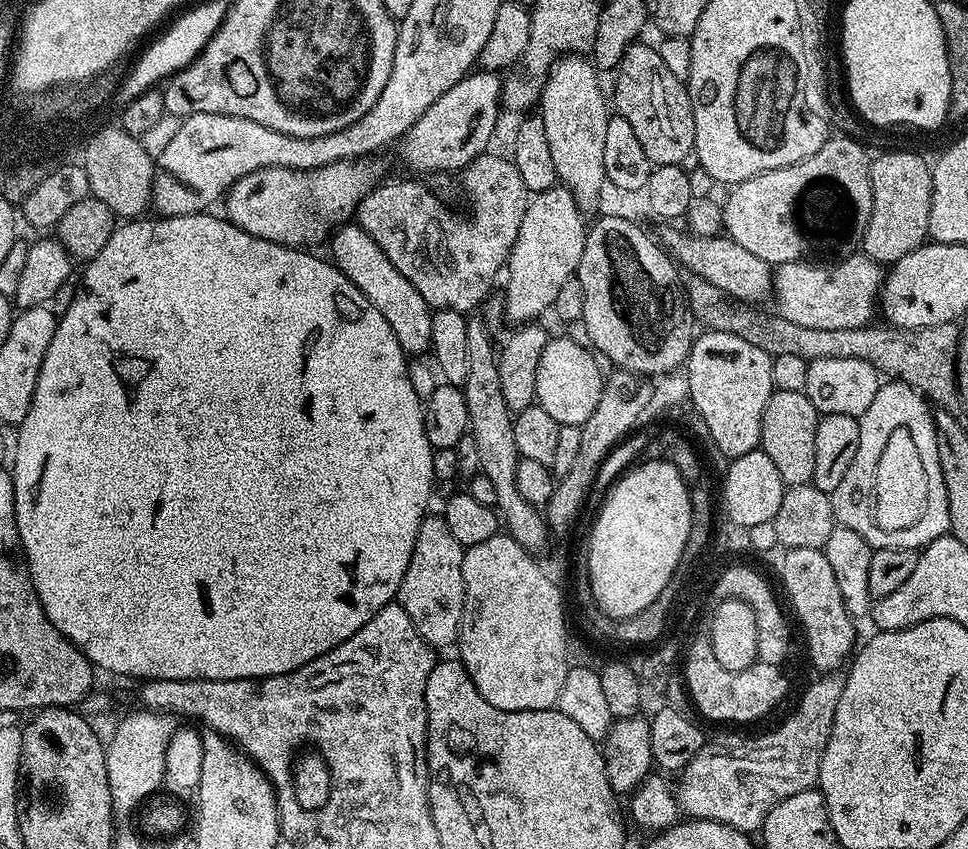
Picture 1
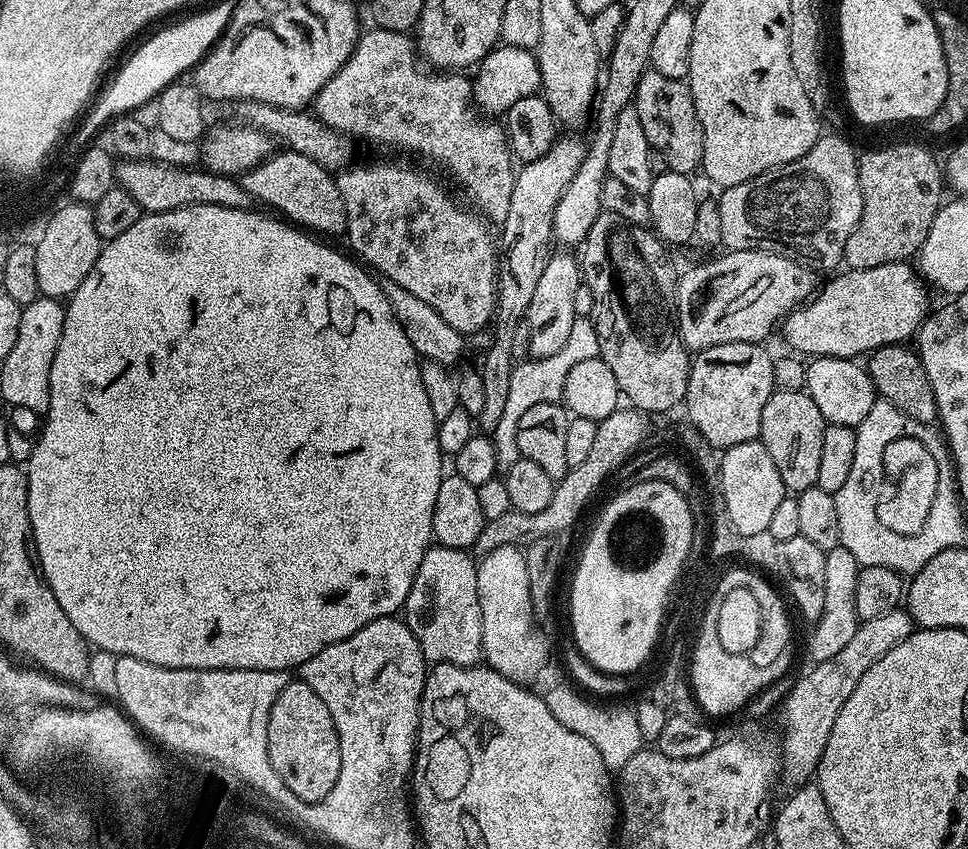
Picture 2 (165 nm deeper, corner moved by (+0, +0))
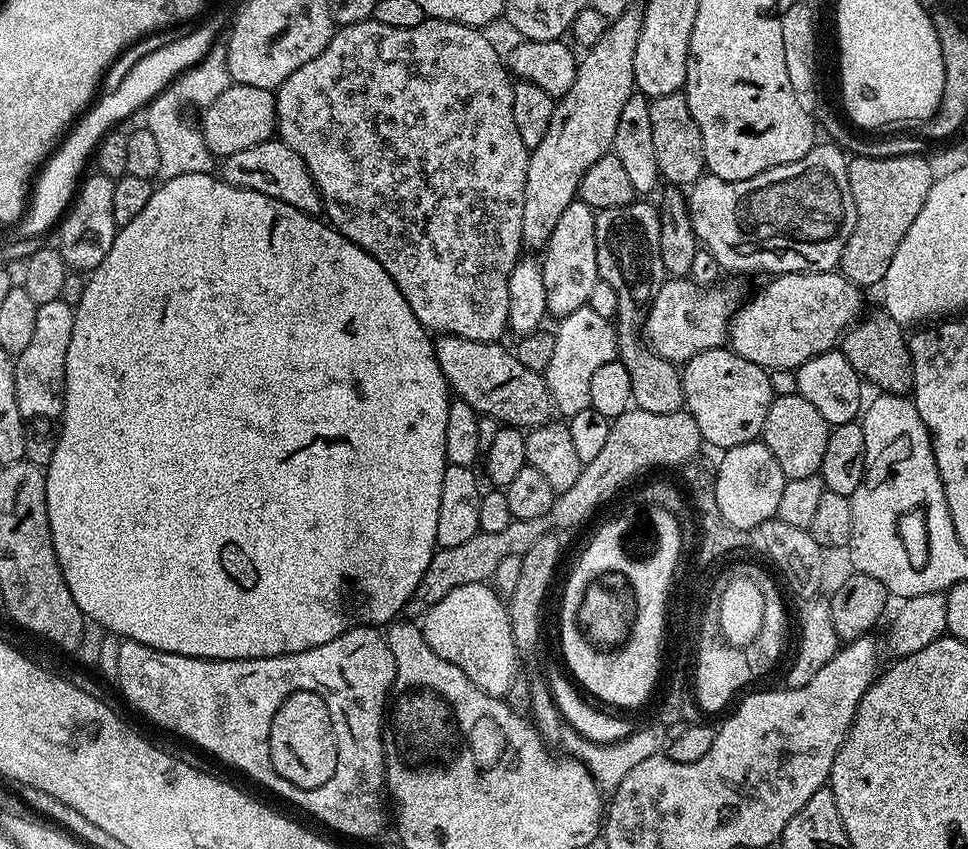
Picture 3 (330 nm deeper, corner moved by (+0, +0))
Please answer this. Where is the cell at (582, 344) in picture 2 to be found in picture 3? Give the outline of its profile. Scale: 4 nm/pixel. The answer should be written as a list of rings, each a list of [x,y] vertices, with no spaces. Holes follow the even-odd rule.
[[[587,305],[574,310],[561,319],[560,328],[555,331],[555,344],[552,358],[543,372],[547,388],[553,395],[553,405],[557,413],[564,418],[578,414],[579,411],[591,407],[590,383],[595,371],[606,362],[617,359],[618,337],[611,321],[600,317]]]

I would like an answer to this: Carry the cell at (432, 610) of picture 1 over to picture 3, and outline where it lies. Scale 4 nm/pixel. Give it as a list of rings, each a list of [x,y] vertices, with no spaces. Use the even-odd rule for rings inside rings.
[[[491,583],[463,584],[450,590],[423,613],[422,631],[424,641],[438,658],[446,658],[446,662],[458,666],[458,670],[465,672],[470,682],[486,694],[504,698],[518,679],[518,653],[510,630],[508,609],[501,593]]]

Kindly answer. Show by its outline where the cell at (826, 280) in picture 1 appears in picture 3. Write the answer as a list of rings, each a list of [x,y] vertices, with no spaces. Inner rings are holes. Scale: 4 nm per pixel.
[[[690,278],[665,279],[663,289],[653,300],[644,318],[642,336],[648,347],[677,366],[687,364],[690,358],[708,348],[725,347],[738,300],[720,287],[704,287]]]

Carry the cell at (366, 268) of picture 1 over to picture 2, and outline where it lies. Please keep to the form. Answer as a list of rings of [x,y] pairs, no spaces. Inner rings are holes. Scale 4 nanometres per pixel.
[[[291,150],[277,151],[257,168],[245,172],[242,183],[247,192],[259,203],[261,200],[262,203],[269,204],[264,206],[275,210],[293,225],[307,226],[317,233],[325,232],[325,234],[320,233],[325,237],[343,237],[348,231],[346,206],[336,185],[336,176],[327,172],[322,166],[318,166],[318,162],[314,162],[308,156]]]

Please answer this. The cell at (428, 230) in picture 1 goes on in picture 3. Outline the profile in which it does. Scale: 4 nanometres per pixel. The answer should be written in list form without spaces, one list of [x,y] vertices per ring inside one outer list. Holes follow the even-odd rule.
[[[425,18],[410,30],[382,26],[377,20],[363,20],[357,24],[337,27],[330,42],[318,58],[310,58],[306,66],[298,66],[286,82],[275,89],[278,136],[294,154],[306,162],[320,192],[322,212],[327,223],[337,228],[350,242],[370,254],[394,278],[394,286],[402,290],[402,298],[410,302],[414,318],[432,334],[470,338],[478,342],[496,342],[508,328],[508,287],[510,274],[522,256],[522,202],[530,149],[519,137],[514,121],[513,77],[505,57],[484,37],[479,28],[459,24],[453,20]],[[452,104],[472,104],[472,108],[452,108]]]

